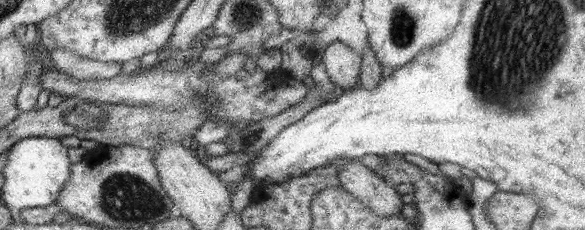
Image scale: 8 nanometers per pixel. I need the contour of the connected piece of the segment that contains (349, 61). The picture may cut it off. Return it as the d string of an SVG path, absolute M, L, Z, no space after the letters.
M332 42L322 45L319 54L321 64L339 92L358 87L362 57L354 49Z

